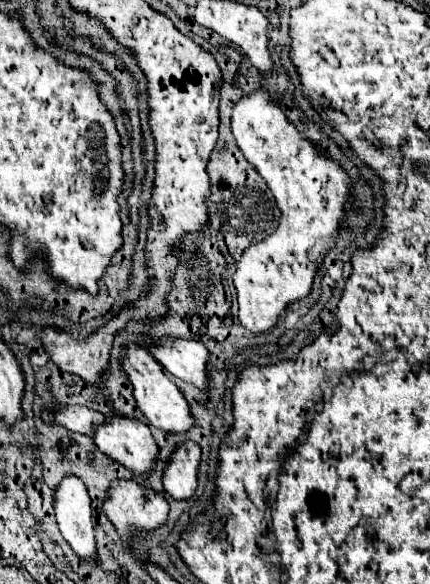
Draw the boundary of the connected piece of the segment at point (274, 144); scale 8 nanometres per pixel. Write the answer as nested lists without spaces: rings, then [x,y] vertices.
[[[265,88],[255,90],[253,94],[245,96],[235,106],[231,128],[245,160],[251,162],[251,166],[261,174],[261,178],[273,192],[275,202],[281,210],[281,222],[277,230],[269,234],[269,238],[245,248],[245,252],[241,254],[241,262],[237,262],[237,270],[233,274],[241,324],[253,332],[265,332],[277,324],[277,318],[279,314],[283,314],[283,308],[287,304],[301,300],[311,292],[313,274],[319,270],[323,256],[333,246],[335,236],[337,236],[335,234],[337,226],[353,204],[353,200],[347,194],[351,180],[345,174],[345,170],[341,170],[341,166],[337,166],[333,160],[319,154],[319,150],[315,150],[309,140],[303,140],[299,136],[297,128],[283,116],[283,112],[279,110],[279,104],[269,98]]]

